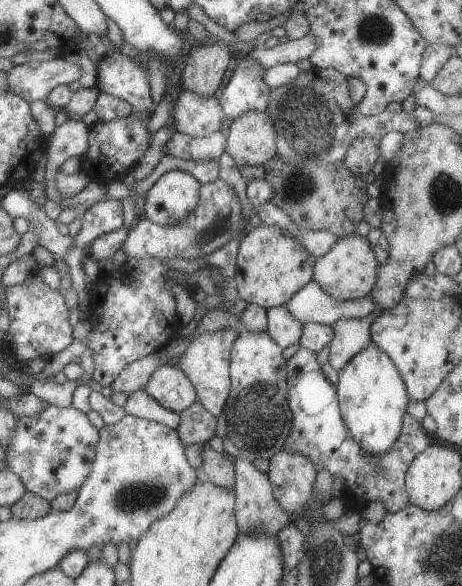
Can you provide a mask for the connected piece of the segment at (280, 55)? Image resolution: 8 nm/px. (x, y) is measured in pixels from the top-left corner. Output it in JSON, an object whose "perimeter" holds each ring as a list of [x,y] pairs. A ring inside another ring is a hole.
{"perimeter":[[[307,33],[301,38],[279,43],[278,45],[265,49],[263,46],[254,47],[245,57],[252,58],[258,62],[264,69],[270,68],[273,65],[283,63],[295,63],[299,60],[309,58],[311,54],[318,48],[318,38],[315,35]]]}

